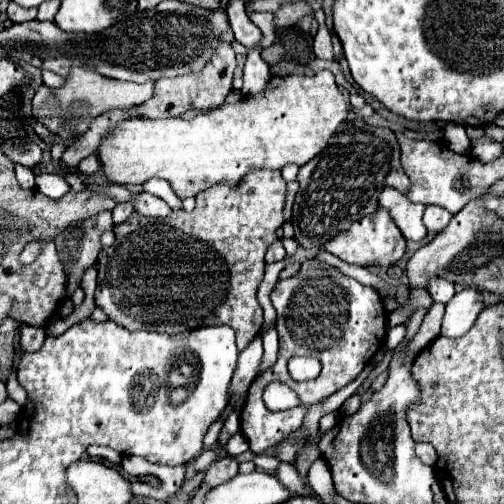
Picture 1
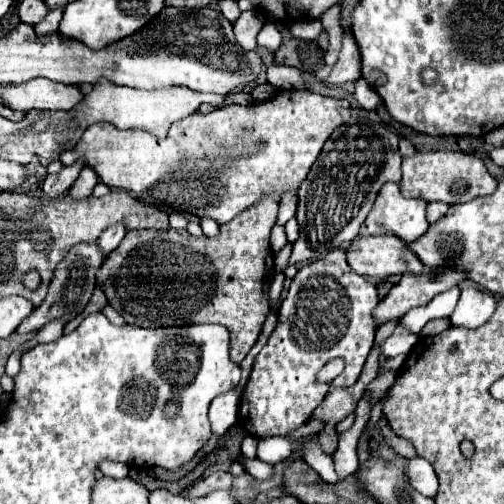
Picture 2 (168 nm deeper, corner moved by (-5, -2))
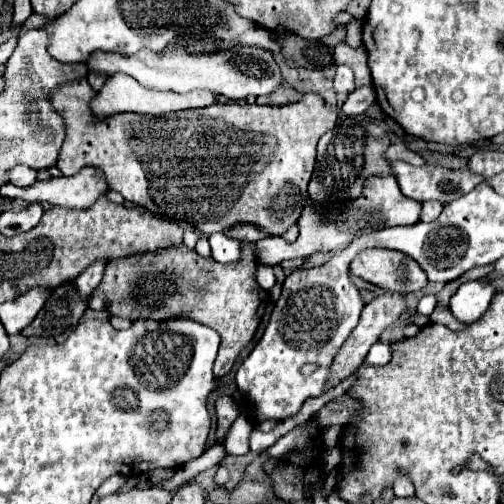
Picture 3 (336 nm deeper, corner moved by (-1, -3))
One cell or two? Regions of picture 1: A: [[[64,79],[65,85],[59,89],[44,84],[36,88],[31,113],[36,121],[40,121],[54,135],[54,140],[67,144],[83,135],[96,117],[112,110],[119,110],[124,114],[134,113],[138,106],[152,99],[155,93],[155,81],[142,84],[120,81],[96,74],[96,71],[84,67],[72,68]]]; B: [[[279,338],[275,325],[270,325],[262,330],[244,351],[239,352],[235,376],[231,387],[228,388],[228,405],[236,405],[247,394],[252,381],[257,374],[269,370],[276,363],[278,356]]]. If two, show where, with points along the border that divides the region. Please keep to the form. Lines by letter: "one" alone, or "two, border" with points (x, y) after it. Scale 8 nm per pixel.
A: one
B: two, border (260, 335), (262, 357), (258, 368), (259, 372)

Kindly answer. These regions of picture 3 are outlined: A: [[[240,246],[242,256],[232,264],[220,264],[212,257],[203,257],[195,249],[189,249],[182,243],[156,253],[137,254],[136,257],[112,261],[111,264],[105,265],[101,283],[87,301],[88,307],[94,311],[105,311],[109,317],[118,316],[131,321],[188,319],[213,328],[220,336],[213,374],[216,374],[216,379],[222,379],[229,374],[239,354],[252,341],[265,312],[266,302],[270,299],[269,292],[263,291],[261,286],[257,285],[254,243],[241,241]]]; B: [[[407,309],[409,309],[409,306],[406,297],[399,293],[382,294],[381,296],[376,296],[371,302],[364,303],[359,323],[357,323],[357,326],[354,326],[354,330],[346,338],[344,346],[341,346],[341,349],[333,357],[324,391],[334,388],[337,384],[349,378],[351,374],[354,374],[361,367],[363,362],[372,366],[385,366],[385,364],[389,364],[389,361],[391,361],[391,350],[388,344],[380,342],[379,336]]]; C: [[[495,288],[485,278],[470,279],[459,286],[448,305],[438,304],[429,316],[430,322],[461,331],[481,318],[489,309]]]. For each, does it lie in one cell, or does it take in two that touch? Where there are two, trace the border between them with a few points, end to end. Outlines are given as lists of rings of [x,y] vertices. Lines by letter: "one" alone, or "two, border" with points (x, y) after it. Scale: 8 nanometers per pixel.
A: one
B: two, border (378, 338), (368, 349), (364, 361)
C: two, border (448, 305), (450, 311), (467, 325)

